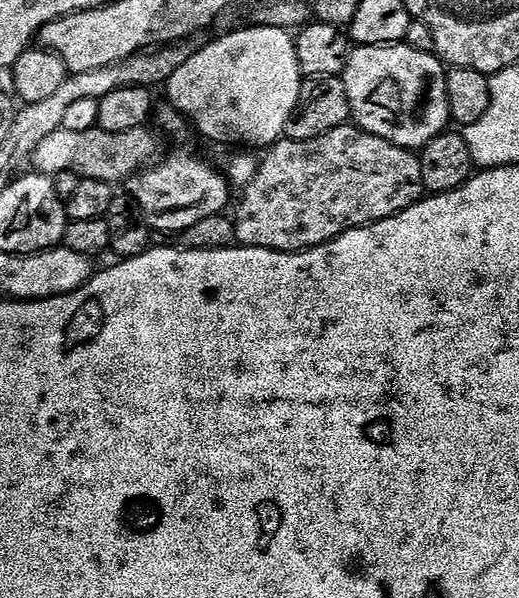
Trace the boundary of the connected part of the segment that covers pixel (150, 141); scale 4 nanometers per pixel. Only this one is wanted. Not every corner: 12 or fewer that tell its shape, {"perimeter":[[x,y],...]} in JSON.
{"perimeter":[[139,126],[46,136],[37,174],[123,183],[157,157]]}

